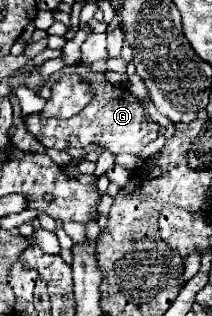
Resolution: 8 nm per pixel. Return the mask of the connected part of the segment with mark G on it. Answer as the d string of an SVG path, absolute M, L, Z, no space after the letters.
M80 62L76 66L64 66L62 72L56 72L50 76L50 80L38 90L38 96L50 96L50 82L56 82L60 76L64 74L80 74L86 76L94 90L96 96L92 98L92 102L74 118L70 120L60 120L60 118L42 118L40 114L30 114L26 118L26 130L46 148L56 148L56 150L66 150L68 146L74 148L86 148L92 142L102 144L106 150L110 150L112 154L120 154L120 152L128 152L128 154L138 154L146 144L150 144L152 140L158 138L158 130L160 126L150 118L150 114L146 112L144 104L126 88L118 88L114 84L108 82L108 78L104 74L92 74L92 66L86 62Z

